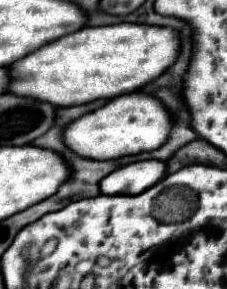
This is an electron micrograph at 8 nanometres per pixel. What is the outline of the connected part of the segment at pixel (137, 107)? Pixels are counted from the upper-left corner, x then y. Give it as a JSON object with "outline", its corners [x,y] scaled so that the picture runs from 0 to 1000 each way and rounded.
{"outline":[[[626,318],[546,325],[493,339],[476,360],[317,415],[273,450],[282,498],[361,547],[396,554],[511,554],[617,526],[670,526],[705,512],[749,471],[749,401],[731,374],[670,332]]]}

